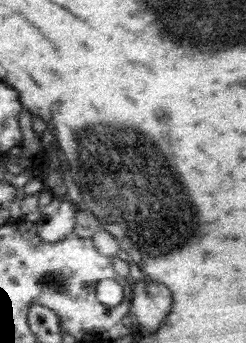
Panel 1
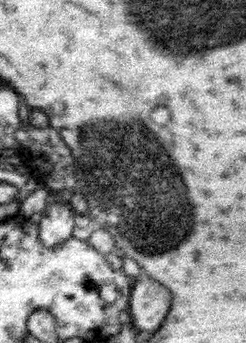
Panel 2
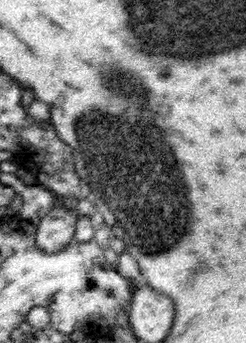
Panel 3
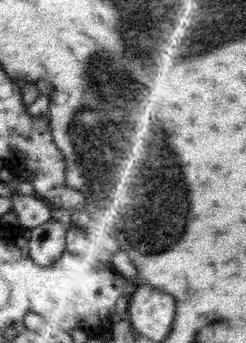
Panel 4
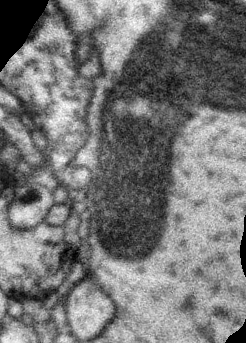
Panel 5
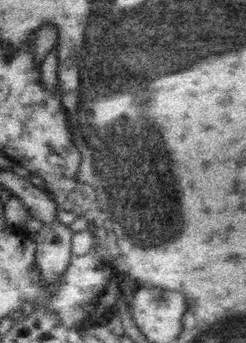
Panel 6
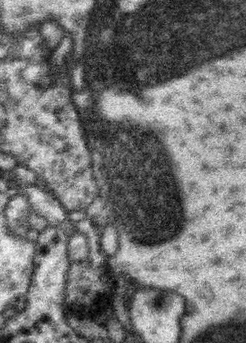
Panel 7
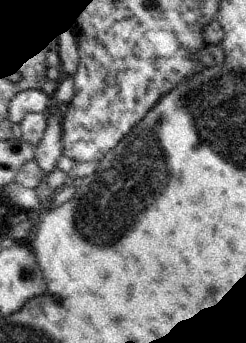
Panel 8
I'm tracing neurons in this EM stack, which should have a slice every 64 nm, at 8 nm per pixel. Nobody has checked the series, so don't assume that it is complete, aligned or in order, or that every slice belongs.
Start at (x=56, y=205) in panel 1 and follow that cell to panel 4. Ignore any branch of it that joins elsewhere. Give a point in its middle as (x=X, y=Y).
(x=49, y=244)

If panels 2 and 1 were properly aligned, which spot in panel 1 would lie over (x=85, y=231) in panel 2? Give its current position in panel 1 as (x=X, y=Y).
(x=86, y=232)

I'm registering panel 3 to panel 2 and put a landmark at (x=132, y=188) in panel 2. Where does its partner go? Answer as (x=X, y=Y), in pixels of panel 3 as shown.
(x=133, y=181)

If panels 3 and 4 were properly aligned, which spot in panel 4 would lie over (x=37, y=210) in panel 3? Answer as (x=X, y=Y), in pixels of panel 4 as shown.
(x=30, y=217)

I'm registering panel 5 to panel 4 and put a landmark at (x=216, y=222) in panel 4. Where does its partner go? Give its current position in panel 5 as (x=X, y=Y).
(x=179, y=263)

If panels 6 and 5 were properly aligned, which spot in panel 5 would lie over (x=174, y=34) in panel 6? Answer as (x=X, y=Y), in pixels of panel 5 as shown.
(x=229, y=69)

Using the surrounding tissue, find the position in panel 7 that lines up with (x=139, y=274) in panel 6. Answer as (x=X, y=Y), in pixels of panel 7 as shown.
(x=138, y=273)

